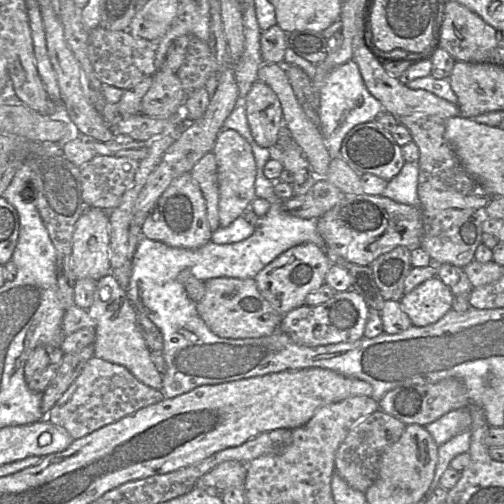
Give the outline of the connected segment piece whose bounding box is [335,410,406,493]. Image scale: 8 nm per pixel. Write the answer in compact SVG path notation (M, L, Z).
M382 410L359 421L348 433L335 455L335 472L352 489L366 493L376 481L384 450L396 443L404 432L406 424Z

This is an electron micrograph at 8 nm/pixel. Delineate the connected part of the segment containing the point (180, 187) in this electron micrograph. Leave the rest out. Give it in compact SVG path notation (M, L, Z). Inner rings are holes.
M190 172L170 183L144 221L142 233L143 237L175 248L197 249L211 241L205 199Z

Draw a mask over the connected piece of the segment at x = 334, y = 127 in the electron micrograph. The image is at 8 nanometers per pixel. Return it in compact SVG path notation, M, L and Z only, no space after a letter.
M350 60L333 69L318 90L320 130L331 159L340 155L341 144L348 132L358 124L375 121L384 112L383 105L368 91L357 64Z

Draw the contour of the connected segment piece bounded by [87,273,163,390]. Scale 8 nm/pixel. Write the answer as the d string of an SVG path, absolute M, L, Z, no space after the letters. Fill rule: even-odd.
M109 273L104 277L100 278L96 282L96 288L94 292L94 300L91 307L87 310L90 317L95 321L95 340L93 342L94 346L94 356L114 364L124 366L128 369L140 382L143 384L160 390L162 388L162 377L163 375L158 372L152 359L151 350L147 346L144 338L138 330L136 323L137 310L129 300L127 292L121 287L116 277ZM104 287L110 288L110 298L103 300L100 296L100 291Z

